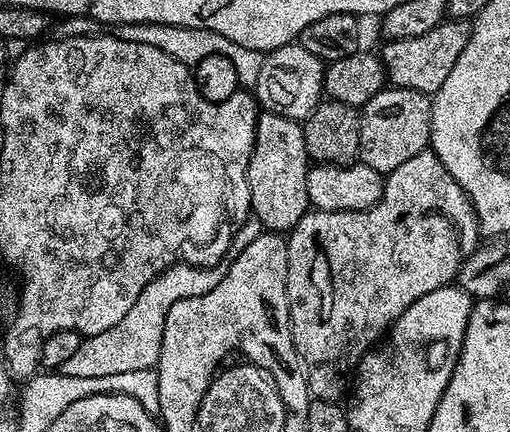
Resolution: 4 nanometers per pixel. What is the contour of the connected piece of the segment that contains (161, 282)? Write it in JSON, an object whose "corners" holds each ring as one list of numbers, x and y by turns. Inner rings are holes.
{"corners":[[180,262,173,264,167,270,159,273,154,280,147,282,147,286,143,286,143,290,139,293,139,298,135,298,131,310,127,310,127,314,123,314,123,318,119,322,115,322,115,326,111,326,111,330,103,330,103,334,84,337,79,350,75,350,75,355,67,358,67,362,63,362,59,371,71,378,91,378,94,382,101,382,108,376,129,376,132,372,145,372,148,368,149,371,156,369,159,350,163,346,163,325,167,323,167,313,171,311,171,306,175,306,175,302,183,302,183,298,199,298,199,294,207,294,207,290,215,290,215,286,219,286,219,282,223,282,226,271,224,263,208,266]]}

